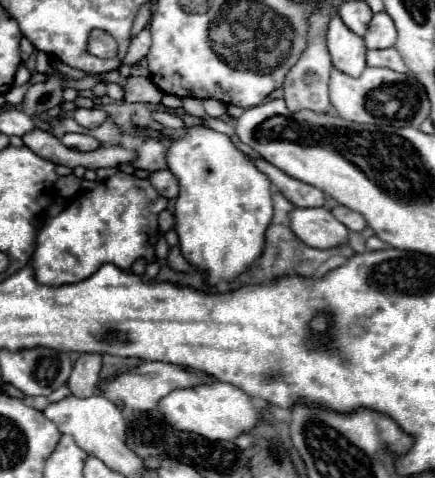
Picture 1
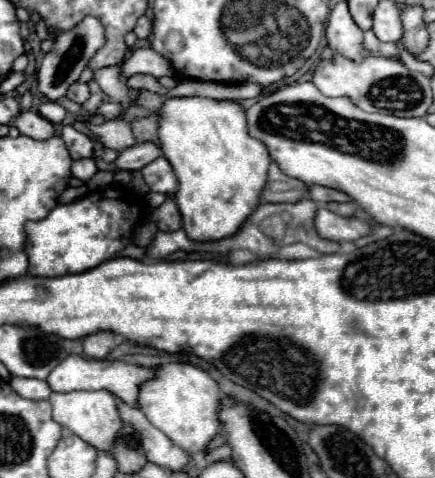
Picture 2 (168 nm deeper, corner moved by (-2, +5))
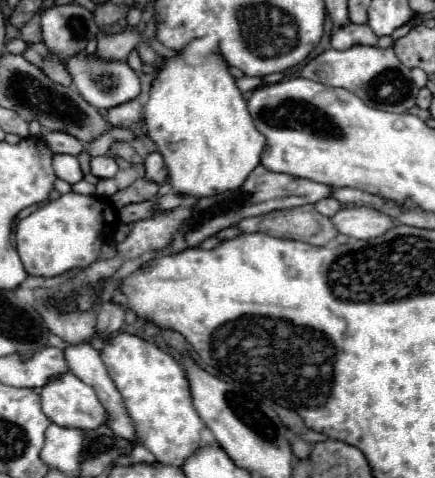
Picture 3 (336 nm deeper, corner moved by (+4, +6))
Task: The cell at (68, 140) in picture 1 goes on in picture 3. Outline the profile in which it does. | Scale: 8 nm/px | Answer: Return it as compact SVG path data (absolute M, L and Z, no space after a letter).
M48 132L44 136L48 148L56 154L72 154L78 156L84 150L84 144L80 140L74 140L74 136L66 136L64 132Z

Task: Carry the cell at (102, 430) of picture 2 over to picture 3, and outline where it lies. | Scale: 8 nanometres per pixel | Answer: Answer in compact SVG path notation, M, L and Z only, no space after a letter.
M66 372L58 378L52 378L40 392L42 398L42 410L44 414L56 422L58 426L68 426L68 428L82 428L82 430L94 430L98 428L98 424L102 424L104 418L104 408L100 404L100 400L96 398L96 392L88 386L82 384L82 380L78 380L74 374Z

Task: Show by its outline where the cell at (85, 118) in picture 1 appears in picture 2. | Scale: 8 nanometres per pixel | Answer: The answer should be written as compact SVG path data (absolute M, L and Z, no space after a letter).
M112 101L110 103L102 103L96 113L102 115L104 119L112 119L112 117L118 117L120 115L120 105L118 103L112 103Z

